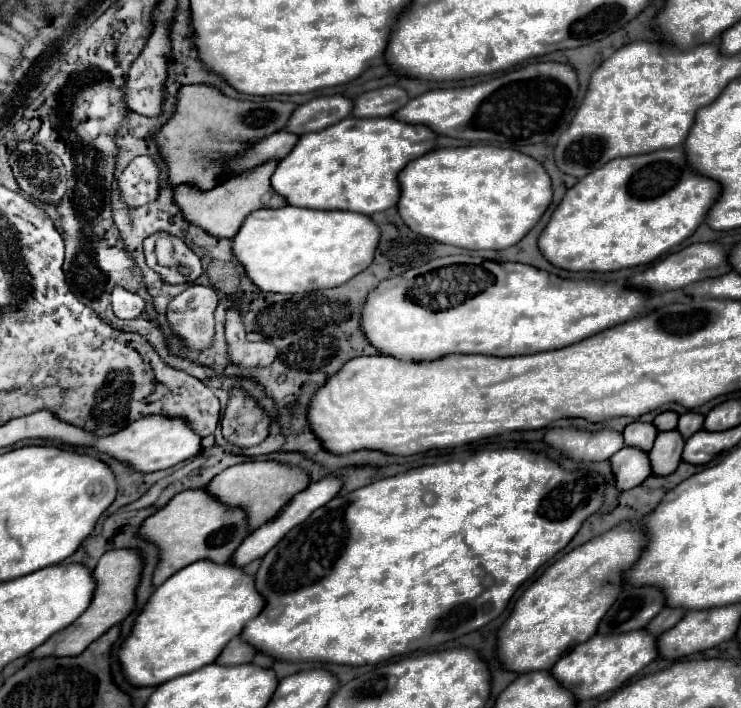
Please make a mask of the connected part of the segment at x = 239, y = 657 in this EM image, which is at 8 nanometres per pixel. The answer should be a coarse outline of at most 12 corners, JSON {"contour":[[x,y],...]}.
{"contour":[[240,636],[230,640],[216,662],[246,664],[258,654]]}

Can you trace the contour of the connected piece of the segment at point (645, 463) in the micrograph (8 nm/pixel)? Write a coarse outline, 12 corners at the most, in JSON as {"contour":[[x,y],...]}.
{"contour":[[634,446],[612,456],[616,486],[640,486],[650,474],[650,456]]}

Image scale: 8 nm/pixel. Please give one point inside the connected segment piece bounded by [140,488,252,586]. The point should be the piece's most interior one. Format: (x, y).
(194, 525)

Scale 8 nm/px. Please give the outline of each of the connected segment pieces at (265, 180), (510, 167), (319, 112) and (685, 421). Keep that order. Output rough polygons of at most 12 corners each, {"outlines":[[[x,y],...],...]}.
{"outlines":[[[278,160],[210,192],[176,186],[188,222],[232,238],[258,208],[282,208],[270,188]],[[490,144],[398,176],[410,230],[466,250],[518,244],[552,204],[544,166]],[[332,94],[298,106],[286,130],[324,130],[346,116],[354,100]],[[686,412],[678,420],[684,438],[698,432],[704,416]]]}

